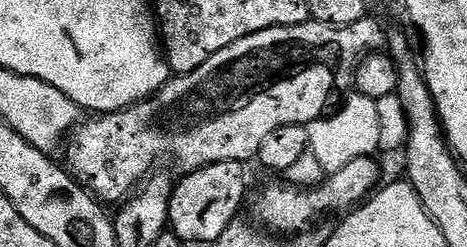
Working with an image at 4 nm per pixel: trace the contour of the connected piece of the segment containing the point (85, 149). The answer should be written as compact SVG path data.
M373 16L364 17L351 26L329 26L311 20L244 36L244 40L236 40L236 44L228 44L228 48L213 54L196 72L171 77L151 98L127 110L94 116L91 122L83 121L65 147L65 165L95 198L106 204L121 204L135 193L139 184L145 183L155 169L153 166L165 158L174 158L182 172L203 170L205 166L221 162L253 163L260 152L260 144L264 144L264 139L276 132L276 128L288 124L306 126L323 117L325 110L322 109L329 104L334 89L349 91L355 85L359 62L367 54L381 51L387 42L388 30Z

